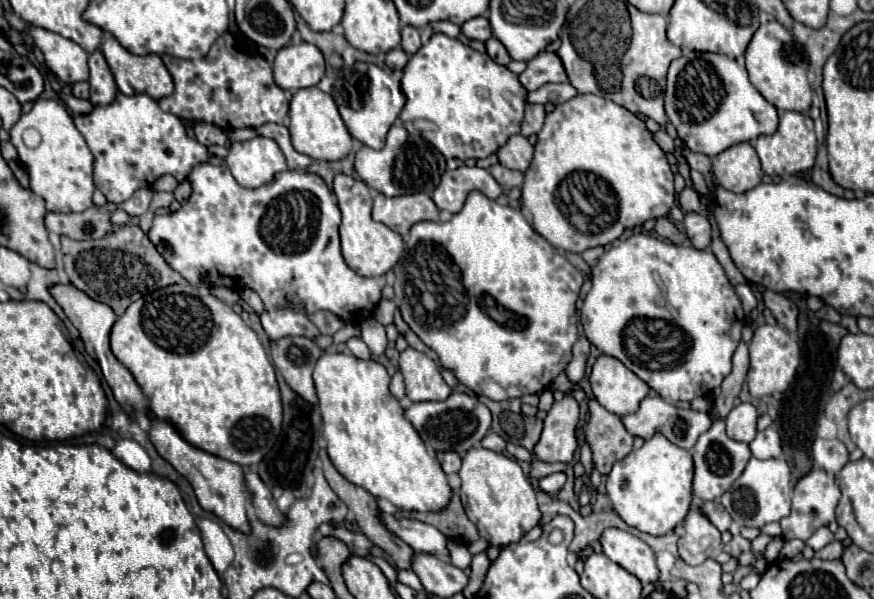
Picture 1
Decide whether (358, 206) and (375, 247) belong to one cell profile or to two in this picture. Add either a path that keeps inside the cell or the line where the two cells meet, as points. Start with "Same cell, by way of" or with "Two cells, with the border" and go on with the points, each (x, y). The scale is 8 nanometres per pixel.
Same cell, by way of (368, 227)

